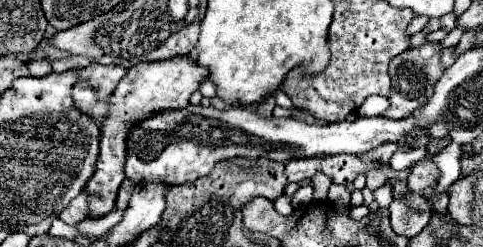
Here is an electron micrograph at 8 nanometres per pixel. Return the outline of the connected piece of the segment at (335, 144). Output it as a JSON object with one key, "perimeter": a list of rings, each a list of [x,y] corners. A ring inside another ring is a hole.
{"perimeter":[[[188,105],[184,109],[164,109],[156,111],[150,117],[138,121],[130,127],[130,135],[126,139],[128,155],[126,155],[126,177],[134,181],[136,185],[144,183],[164,183],[164,185],[182,185],[196,181],[198,177],[204,177],[212,171],[212,167],[218,161],[230,159],[230,157],[266,157],[270,161],[290,161],[290,159],[306,159],[306,157],[320,157],[320,155],[340,155],[340,153],[352,153],[360,155],[366,151],[376,149],[382,143],[388,141],[402,141],[404,137],[412,135],[418,127],[420,115],[414,113],[406,119],[388,119],[388,117],[358,117],[356,121],[338,121],[328,125],[310,125],[296,117],[260,117],[250,107],[230,107],[226,111],[218,111],[212,105]]]}

